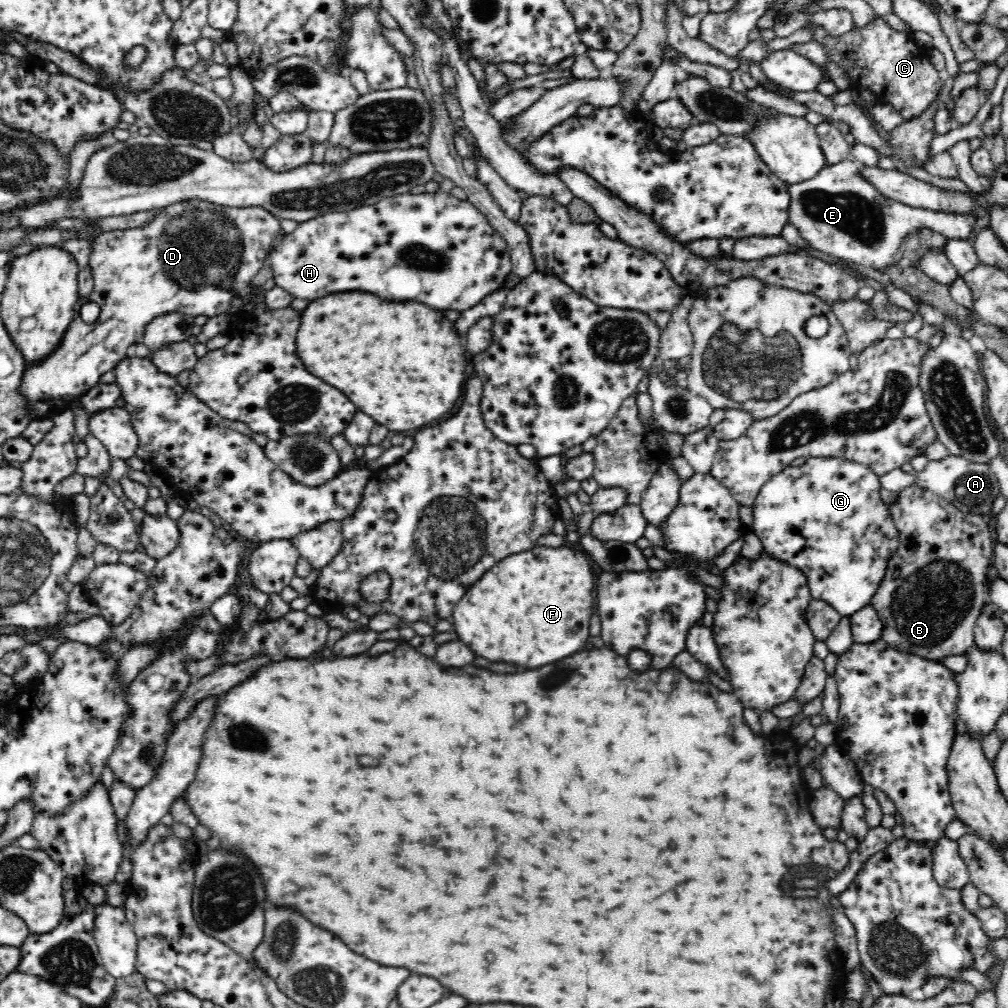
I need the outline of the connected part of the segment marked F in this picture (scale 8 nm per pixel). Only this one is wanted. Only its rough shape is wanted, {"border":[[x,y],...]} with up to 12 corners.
{"border":[[548,542],[490,568],[452,624],[538,668],[590,638],[594,574]]}

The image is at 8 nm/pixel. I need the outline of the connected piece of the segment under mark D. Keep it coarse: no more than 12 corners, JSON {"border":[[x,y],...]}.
{"border":[[192,198],[103,232],[76,316],[26,365],[32,420],[171,312],[227,313],[271,253],[260,206]]}

